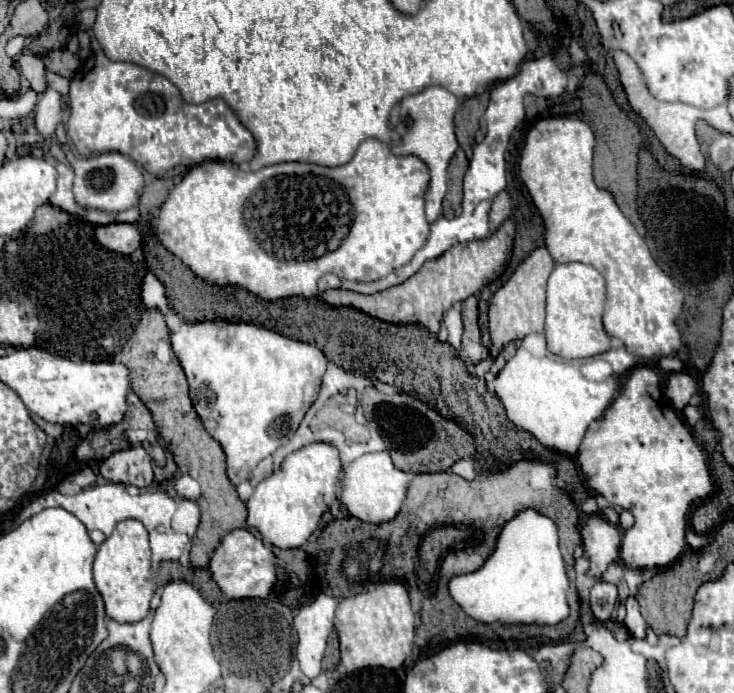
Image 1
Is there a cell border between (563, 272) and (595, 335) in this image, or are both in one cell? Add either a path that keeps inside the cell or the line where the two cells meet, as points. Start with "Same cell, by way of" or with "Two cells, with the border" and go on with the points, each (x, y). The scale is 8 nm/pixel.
Same cell, by way of (577, 332)

